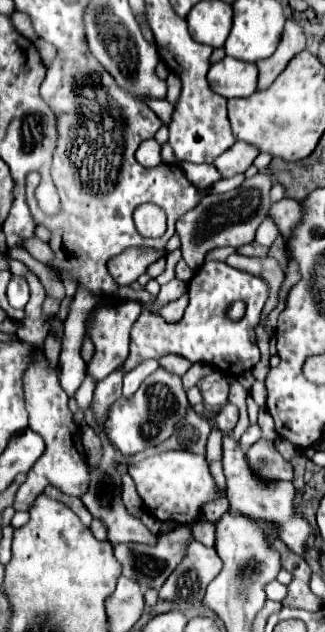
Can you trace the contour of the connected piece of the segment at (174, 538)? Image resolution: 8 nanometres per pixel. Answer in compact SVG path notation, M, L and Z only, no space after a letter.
M178 527L174 531L168 533L160 533L158 541L154 545L140 545L140 543L128 543L128 545L114 545L114 557L118 559L118 563L122 565L122 575L138 581L138 585L142 589L160 589L164 585L164 581L168 579L168 575L176 569L176 565L182 561L184 553L186 553L186 545L190 541L190 531L186 527Z

